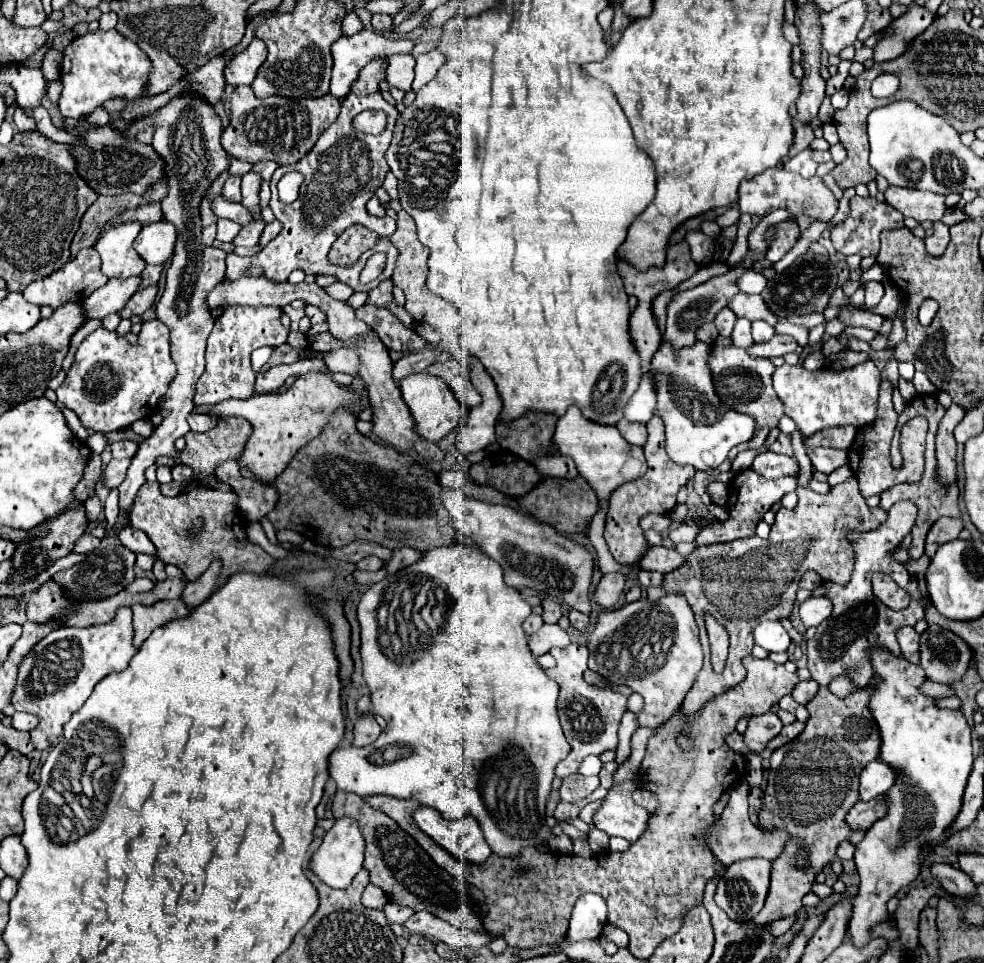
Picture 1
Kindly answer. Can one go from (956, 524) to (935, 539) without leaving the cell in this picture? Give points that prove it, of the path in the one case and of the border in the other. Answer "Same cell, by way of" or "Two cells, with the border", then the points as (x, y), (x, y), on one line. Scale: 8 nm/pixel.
Same cell, by way of (948, 537)

